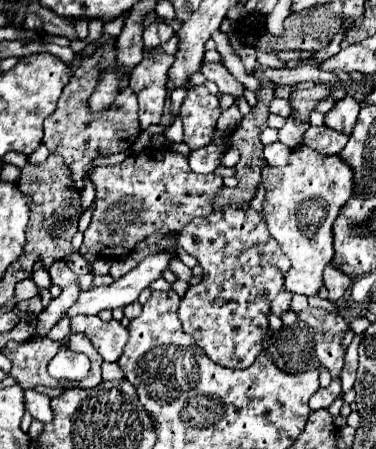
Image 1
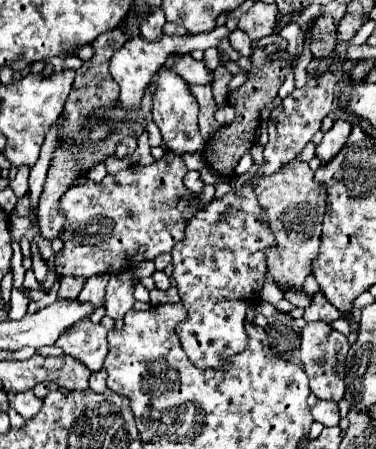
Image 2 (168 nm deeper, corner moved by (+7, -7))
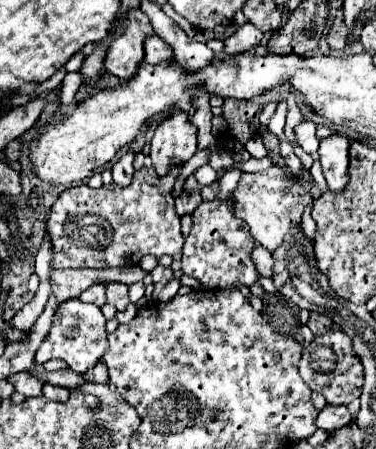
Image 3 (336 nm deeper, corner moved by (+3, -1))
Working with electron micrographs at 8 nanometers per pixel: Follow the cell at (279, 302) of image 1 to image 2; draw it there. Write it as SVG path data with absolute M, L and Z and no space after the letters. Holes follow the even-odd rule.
M267 275L265 287L263 287L263 295L261 295L261 301L271 303L271 305L277 305L281 299L283 299L283 291L281 291L277 285L273 285L273 281L271 281L269 275Z

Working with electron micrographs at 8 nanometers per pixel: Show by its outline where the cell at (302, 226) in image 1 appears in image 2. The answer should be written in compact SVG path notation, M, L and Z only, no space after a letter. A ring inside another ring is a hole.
M293 159L285 163L277 173L259 177L255 193L267 215L269 229L277 239L275 249L269 251L269 275L281 291L287 291L289 287L301 289L305 279L313 273L313 261L317 259L321 223L327 211L327 187L325 183L313 179L313 171L307 163Z

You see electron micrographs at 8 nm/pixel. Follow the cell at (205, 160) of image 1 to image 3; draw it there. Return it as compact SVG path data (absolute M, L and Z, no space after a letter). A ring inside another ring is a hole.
M193 175L187 179L187 187L191 189L191 193L183 193L181 197L175 199L175 213L177 213L177 217L183 217L183 215L187 215L187 213L191 215L193 209L201 203L199 183L197 183L197 179L195 179Z

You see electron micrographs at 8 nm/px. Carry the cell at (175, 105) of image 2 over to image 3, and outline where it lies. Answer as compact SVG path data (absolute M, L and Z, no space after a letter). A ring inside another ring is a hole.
M173 111L171 117L155 127L149 157L159 177L173 167L187 163L197 151L197 129L189 123L187 113Z

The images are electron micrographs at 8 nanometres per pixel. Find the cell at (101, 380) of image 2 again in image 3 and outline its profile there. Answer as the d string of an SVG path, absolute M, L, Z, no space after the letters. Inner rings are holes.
M99 361L93 369L89 369L89 373L85 373L83 375L87 381L91 381L91 383L107 383L109 381L109 375L107 375L107 369L105 369L105 365Z

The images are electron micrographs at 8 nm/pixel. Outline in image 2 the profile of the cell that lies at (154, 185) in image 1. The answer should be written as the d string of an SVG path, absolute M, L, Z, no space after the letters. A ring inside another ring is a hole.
M165 153L153 165L147 165L147 167L131 165L125 171L107 175L101 183L85 181L83 185L71 187L61 199L61 209L67 217L67 221L65 221L65 231L61 233L61 239L65 241L63 257L55 259L57 273L83 275L83 277L117 273L117 271L131 269L133 265L137 265L141 261L151 261L159 253L171 251L173 245L179 243L185 235L187 219L183 217L183 211L197 201L197 195L187 191L187 187L183 183L185 173L187 173L187 167L185 167L183 159L179 155Z

